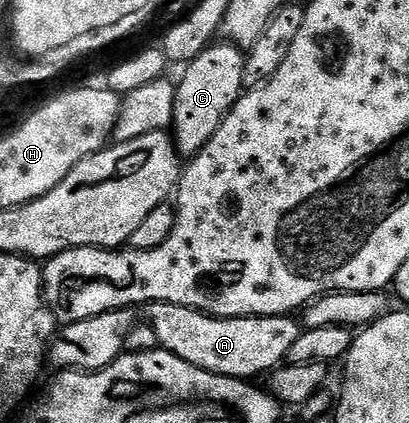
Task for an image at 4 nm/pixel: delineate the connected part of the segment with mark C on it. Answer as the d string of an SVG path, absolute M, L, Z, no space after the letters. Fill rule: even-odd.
M215 42L204 49L195 60L185 65L182 81L177 81L176 106L174 107L174 123L172 139L179 157L193 158L220 130L220 122L232 110L232 106L244 91L243 49L229 42Z

